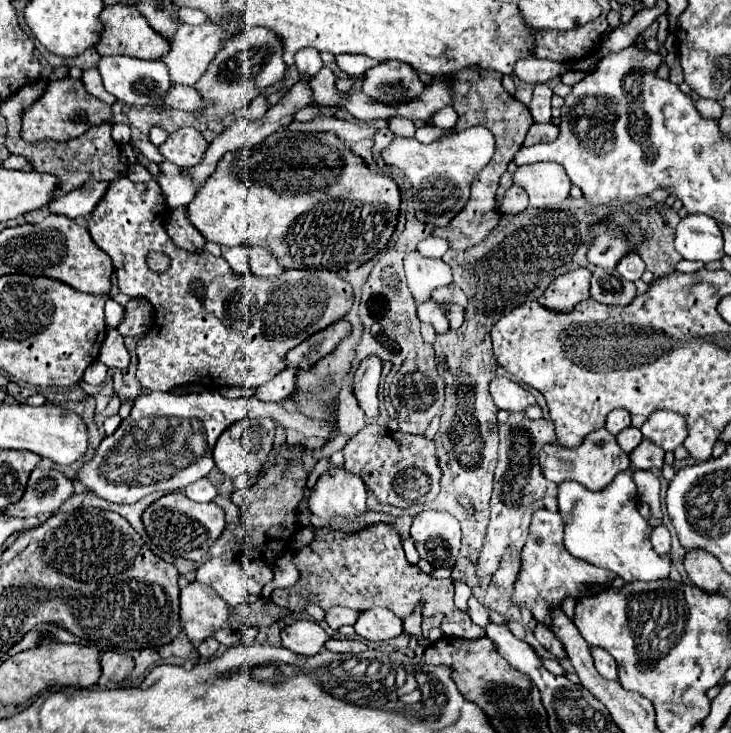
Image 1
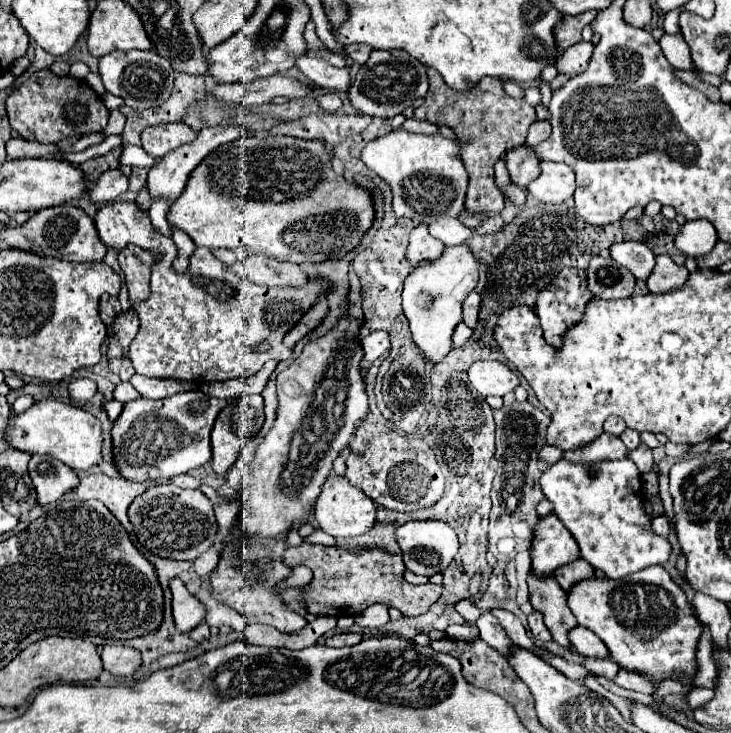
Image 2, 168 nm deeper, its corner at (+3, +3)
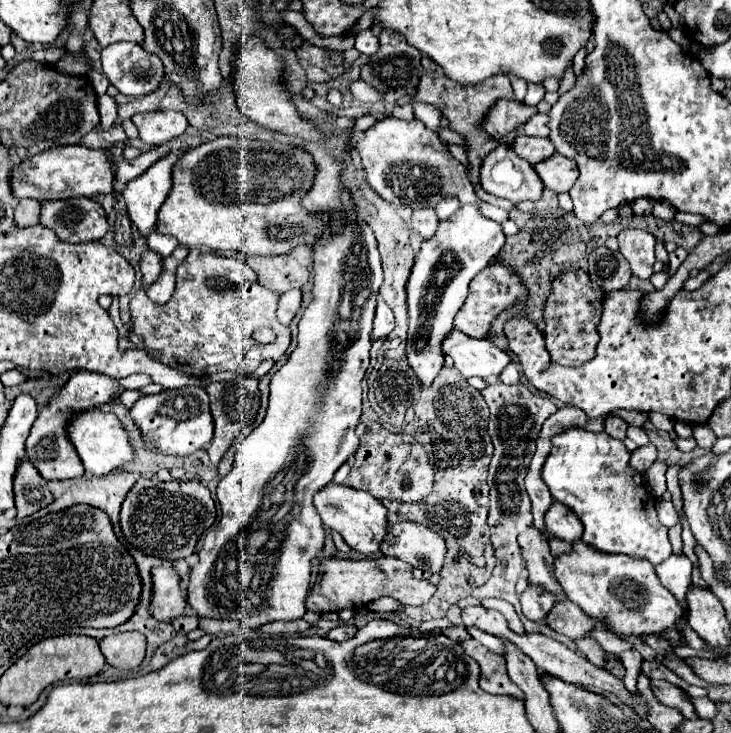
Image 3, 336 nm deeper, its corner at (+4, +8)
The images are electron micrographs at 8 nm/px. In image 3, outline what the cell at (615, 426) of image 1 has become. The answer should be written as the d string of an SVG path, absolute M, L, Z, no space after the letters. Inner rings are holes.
M611 416L607 418L605 422L605 432L611 436L611 438L619 438L619 440L625 440L625 430L627 430L627 422L623 418L617 418L617 416Z

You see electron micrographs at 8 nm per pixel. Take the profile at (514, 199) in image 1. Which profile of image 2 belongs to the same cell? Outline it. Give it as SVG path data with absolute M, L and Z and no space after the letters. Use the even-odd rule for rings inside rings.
M516 147L512 151L506 153L508 159L506 159L506 165L508 165L508 173L510 173L510 179L516 187L520 189L526 189L528 183L538 177L540 173L540 167L538 167L538 159L524 147Z

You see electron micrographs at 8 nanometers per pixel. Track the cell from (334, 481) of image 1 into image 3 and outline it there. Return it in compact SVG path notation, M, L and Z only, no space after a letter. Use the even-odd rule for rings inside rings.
M331 482L325 488L321 488L321 492L315 494L313 506L317 514L321 516L325 528L339 532L353 550L361 554L373 554L379 550L387 534L387 526L389 526L387 508L377 498L369 496L369 492L361 492L351 486L341 486L341 484Z

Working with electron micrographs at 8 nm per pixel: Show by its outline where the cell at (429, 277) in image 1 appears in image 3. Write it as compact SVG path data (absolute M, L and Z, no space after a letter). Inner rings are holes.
M421 208L421 210L415 210L413 216L411 216L411 224L413 228L423 236L423 238L429 238L435 234L437 226L439 226L439 218L435 214L433 208Z

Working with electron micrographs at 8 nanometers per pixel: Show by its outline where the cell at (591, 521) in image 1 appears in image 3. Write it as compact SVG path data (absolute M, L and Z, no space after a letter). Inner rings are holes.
M567 428L551 438L551 454L543 466L543 480L555 500L567 504L583 522L583 540L601 552L627 554L649 560L653 566L671 556L667 528L655 512L655 496L649 492L643 474L629 464L631 452L621 440L605 432Z

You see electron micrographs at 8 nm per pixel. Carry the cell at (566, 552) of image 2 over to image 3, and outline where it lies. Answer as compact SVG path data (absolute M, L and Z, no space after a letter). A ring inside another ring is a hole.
M561 502L551 504L551 508L545 514L545 524L547 524L547 530L545 530L547 538L557 536L567 542L573 542L583 534L581 520Z

